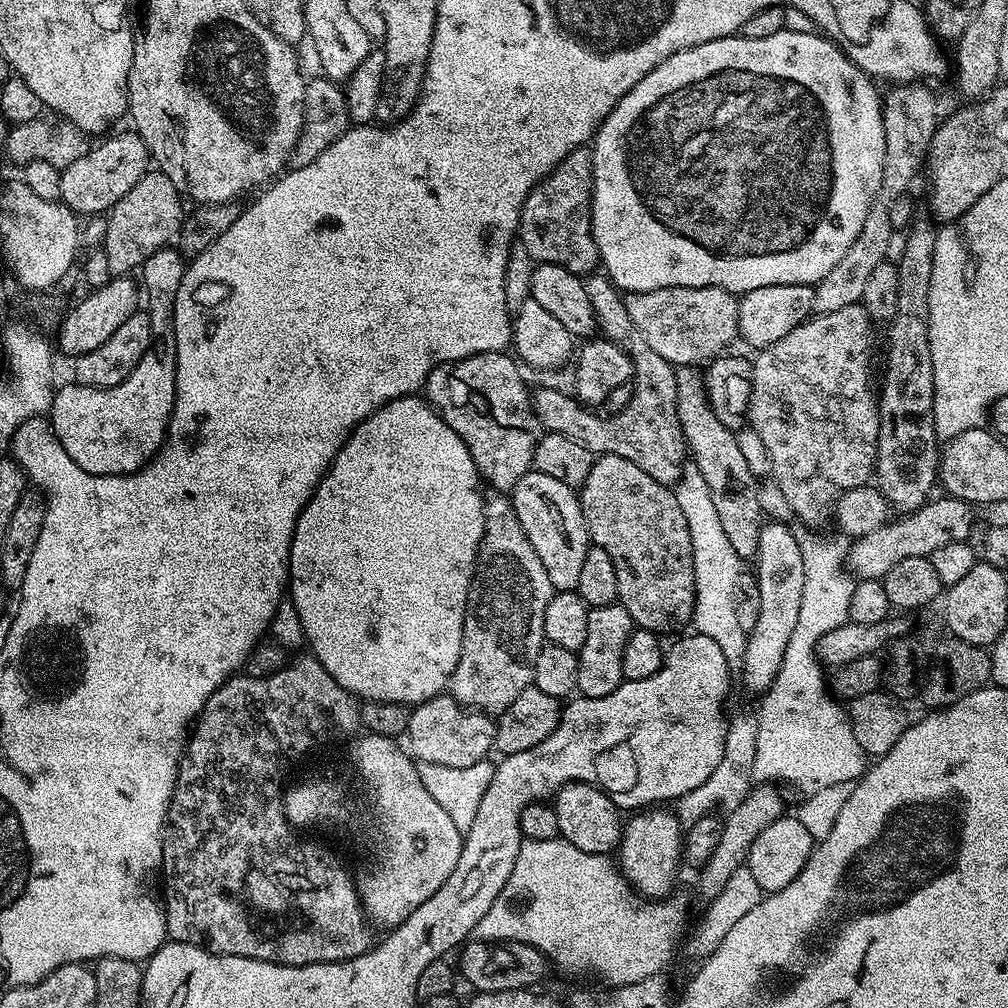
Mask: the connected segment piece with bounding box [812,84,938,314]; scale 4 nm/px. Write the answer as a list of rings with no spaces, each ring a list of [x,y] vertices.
[[[896,84],[882,96],[882,130],[886,138],[886,154],[882,162],[882,182],[878,186],[878,194],[874,194],[874,202],[870,202],[870,211],[866,213],[866,222],[862,226],[862,234],[846,250],[837,264],[815,284],[812,289],[814,302],[813,313],[819,314],[830,310],[842,310],[842,306],[859,304],[862,290],[874,270],[874,266],[885,263],[888,247],[892,244],[894,231],[890,224],[890,204],[896,198],[909,191],[916,171],[925,167],[928,159],[928,148],[932,144],[932,135],[936,132],[938,115],[936,116],[936,96],[928,86],[912,84]]]

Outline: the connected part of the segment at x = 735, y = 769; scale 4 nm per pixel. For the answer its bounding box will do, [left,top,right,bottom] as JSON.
[674,715,758,826]

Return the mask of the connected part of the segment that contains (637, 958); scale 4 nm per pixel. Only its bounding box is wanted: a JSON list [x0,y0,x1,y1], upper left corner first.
[475,838,684,985]

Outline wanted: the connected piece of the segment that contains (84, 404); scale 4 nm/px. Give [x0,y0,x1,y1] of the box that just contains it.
[50,348,176,476]

